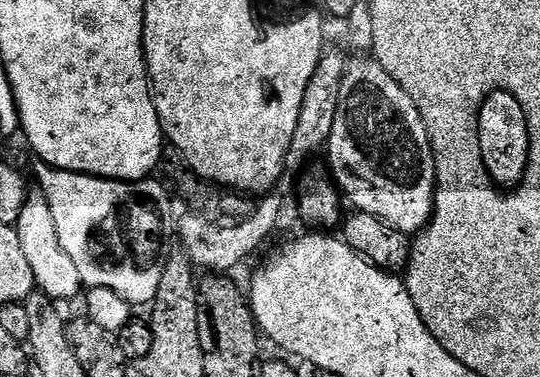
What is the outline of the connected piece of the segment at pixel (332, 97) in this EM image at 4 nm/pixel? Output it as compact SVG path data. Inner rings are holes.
M327 48L323 52L320 63L316 67L316 71L310 80L310 86L304 91L304 103L300 107L300 119L296 123L296 135L292 135L292 143L290 150L286 156L286 172L282 174L282 178L278 180L278 184L274 186L273 190L261 198L262 201L258 205L258 209L254 209L247 215L243 221L238 221L235 225L217 225L214 221L206 221L202 225L201 212L186 211L190 213L181 214L180 220L176 225L177 236L182 236L181 248L188 254L190 261L199 270L205 271L210 275L226 275L237 267L241 261L246 261L270 236L274 233L274 228L278 225L278 220L282 217L282 197L286 197L290 193L290 188L294 185L294 177L292 173L298 173L306 165L306 160L317 151L318 148L325 146L332 135L332 123L336 119L336 107L342 99L342 84L344 83L344 71L346 70L347 58L341 57L336 50Z

